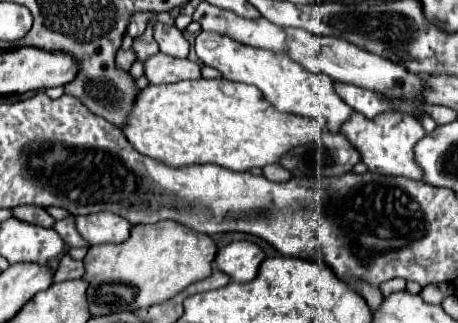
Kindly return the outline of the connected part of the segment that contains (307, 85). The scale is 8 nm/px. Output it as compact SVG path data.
M202 31L196 37L196 55L204 65L210 65L222 73L224 79L242 81L248 85L256 85L264 99L280 113L292 113L300 117L316 119L316 115L326 117L326 133L342 133L342 125L350 119L354 113L352 107L348 107L334 91L330 77L324 73L310 73L302 65L290 61L286 55L270 53L266 49L254 49L248 45L238 45L236 41L230 41L226 37L218 37L216 33Z

